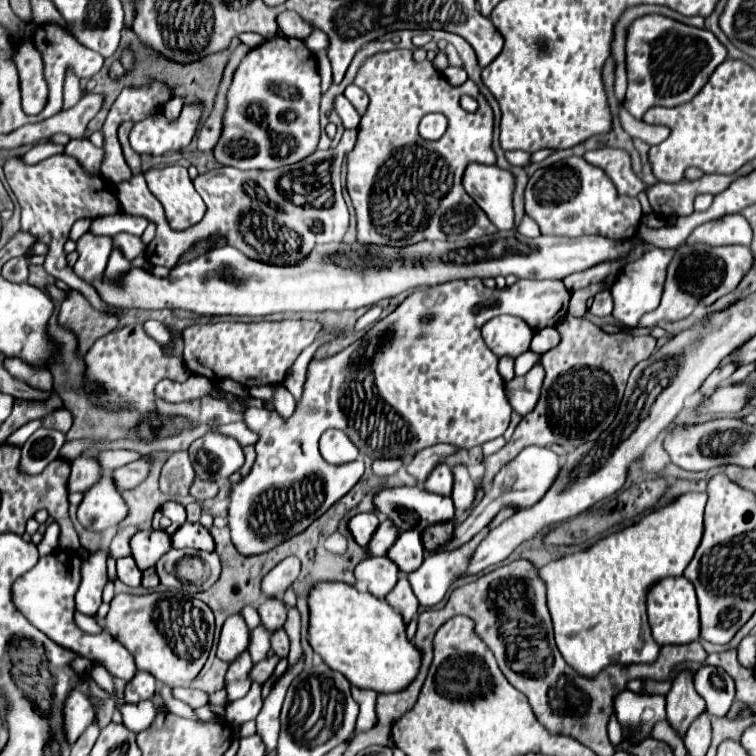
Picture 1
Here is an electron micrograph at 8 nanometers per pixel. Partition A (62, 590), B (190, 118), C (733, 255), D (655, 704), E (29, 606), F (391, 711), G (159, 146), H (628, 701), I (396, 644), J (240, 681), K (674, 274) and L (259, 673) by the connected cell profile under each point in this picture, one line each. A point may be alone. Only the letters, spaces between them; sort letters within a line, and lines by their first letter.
A E
B G
C K
D H
F
I
J
L

